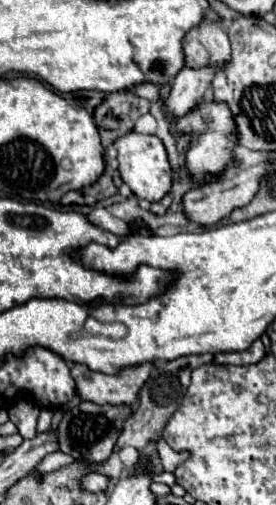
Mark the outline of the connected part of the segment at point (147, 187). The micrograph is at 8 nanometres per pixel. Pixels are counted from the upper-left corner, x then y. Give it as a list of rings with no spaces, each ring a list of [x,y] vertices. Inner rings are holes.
[[[127,133],[115,141],[117,149],[117,161],[119,161],[119,173],[123,183],[139,197],[147,201],[161,201],[163,195],[171,191],[171,165],[167,161],[165,147],[157,135],[139,135],[139,133]]]

